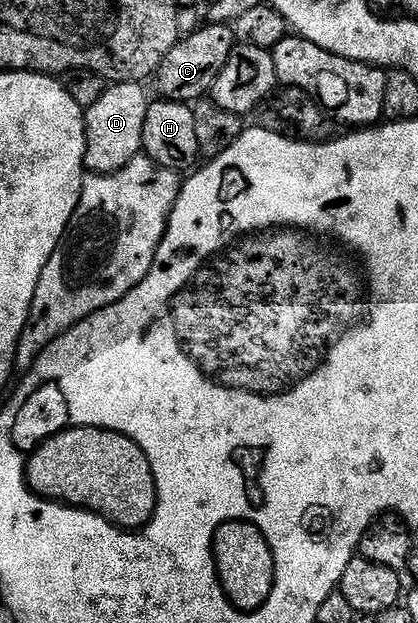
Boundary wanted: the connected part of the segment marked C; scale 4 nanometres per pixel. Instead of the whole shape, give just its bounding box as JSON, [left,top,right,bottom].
[156,24,236,104]

